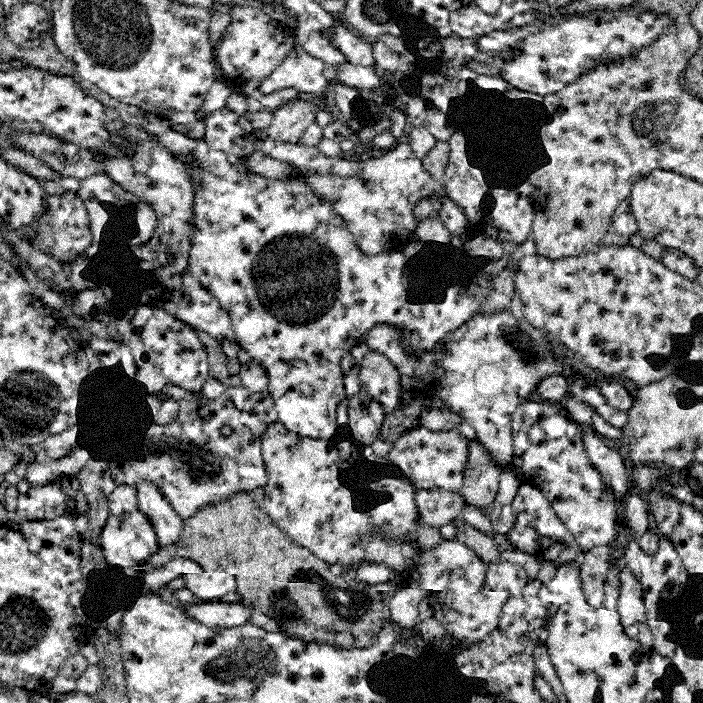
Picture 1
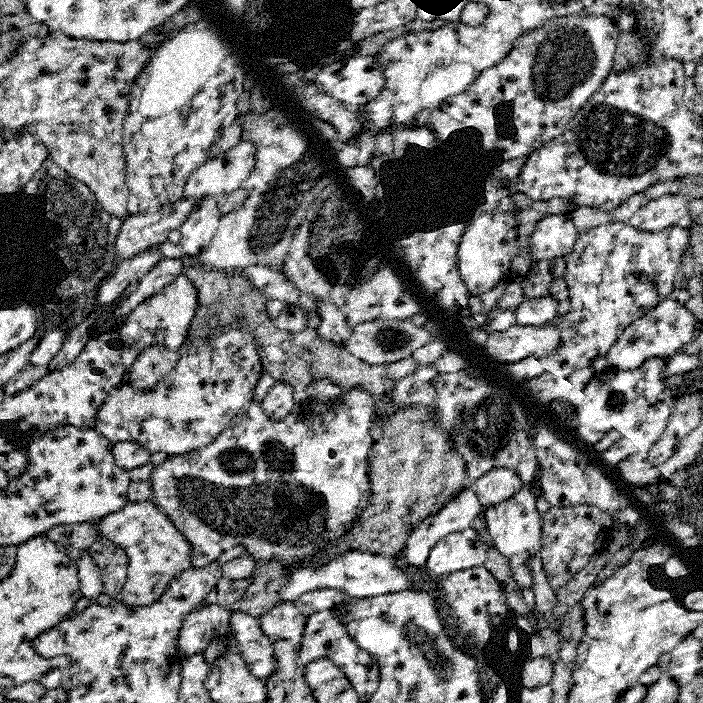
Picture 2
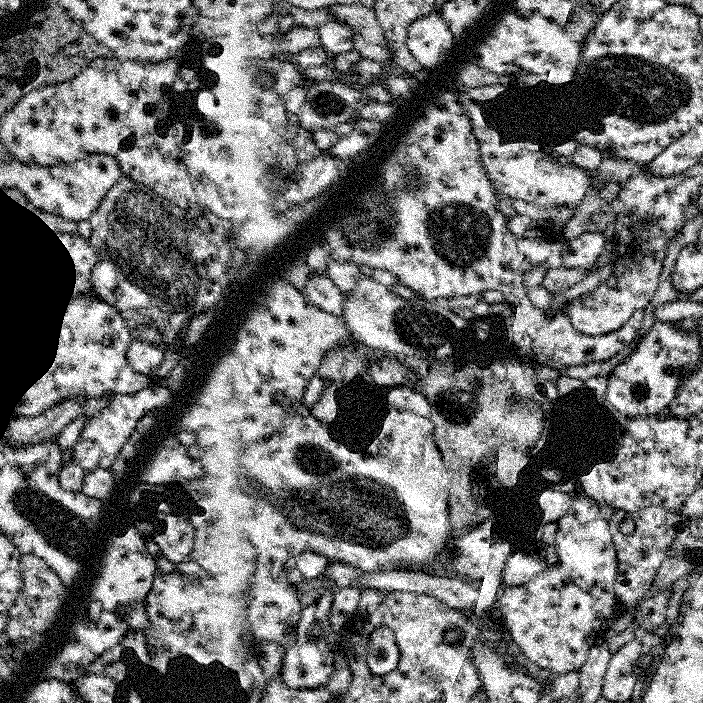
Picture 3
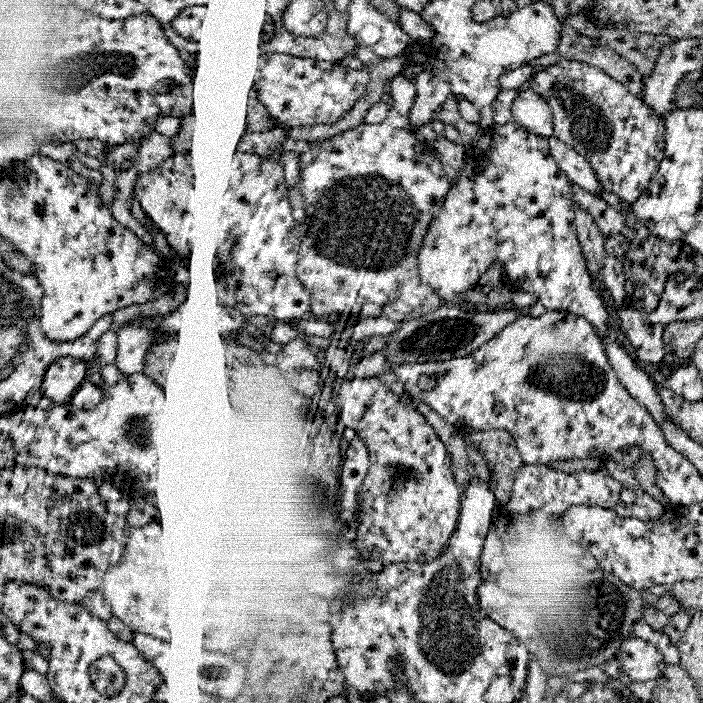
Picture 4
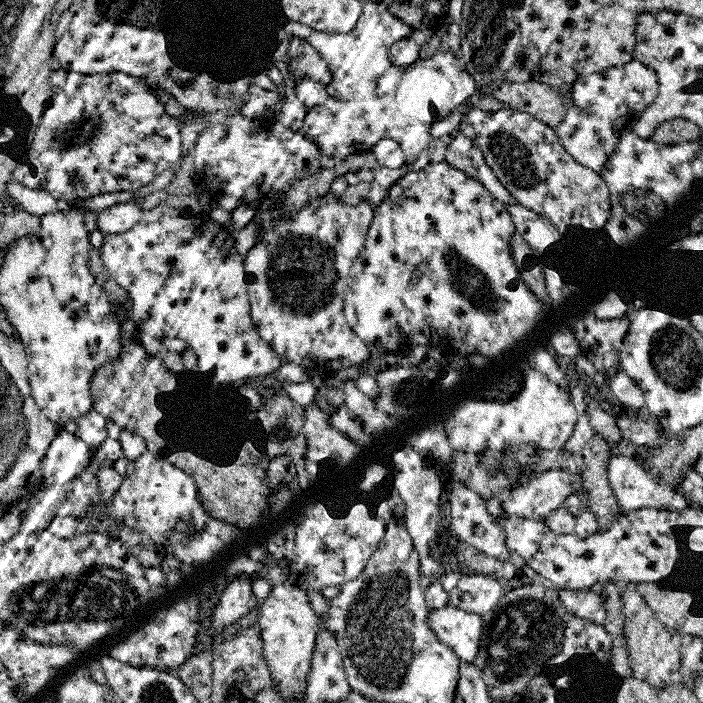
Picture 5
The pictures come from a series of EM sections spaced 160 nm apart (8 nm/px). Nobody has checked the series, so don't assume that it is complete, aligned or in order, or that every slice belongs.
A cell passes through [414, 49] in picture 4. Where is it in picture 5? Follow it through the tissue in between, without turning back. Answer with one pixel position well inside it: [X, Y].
[371, 99]

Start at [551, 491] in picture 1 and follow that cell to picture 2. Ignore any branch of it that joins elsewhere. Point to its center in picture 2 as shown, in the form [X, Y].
[72, 396]

